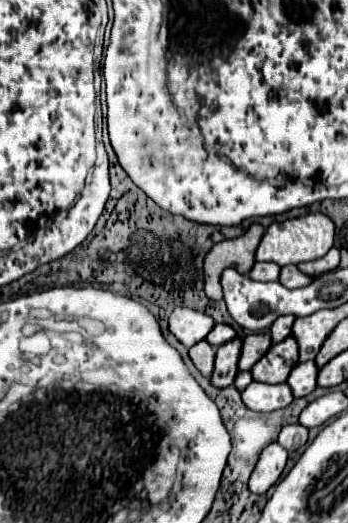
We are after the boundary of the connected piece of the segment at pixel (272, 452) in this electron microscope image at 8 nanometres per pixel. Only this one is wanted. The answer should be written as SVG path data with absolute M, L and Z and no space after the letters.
M271 443L269 447L265 447L257 461L257 467L249 479L251 493L261 495L269 487L273 487L279 481L283 469L285 469L285 463L287 463L287 451L279 443Z

